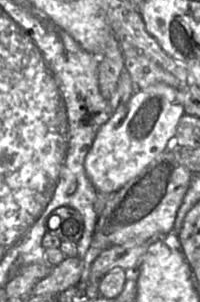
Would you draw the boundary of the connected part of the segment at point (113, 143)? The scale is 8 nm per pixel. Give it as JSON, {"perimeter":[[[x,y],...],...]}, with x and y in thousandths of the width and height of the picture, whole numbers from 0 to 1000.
{"perimeter":[[[825,275],[680,295],[645,331],[560,374],[470,457],[420,553],[490,639],[560,639],[690,579],[795,510],[850,490],[880,424],[920,381],[875,295]]]}

